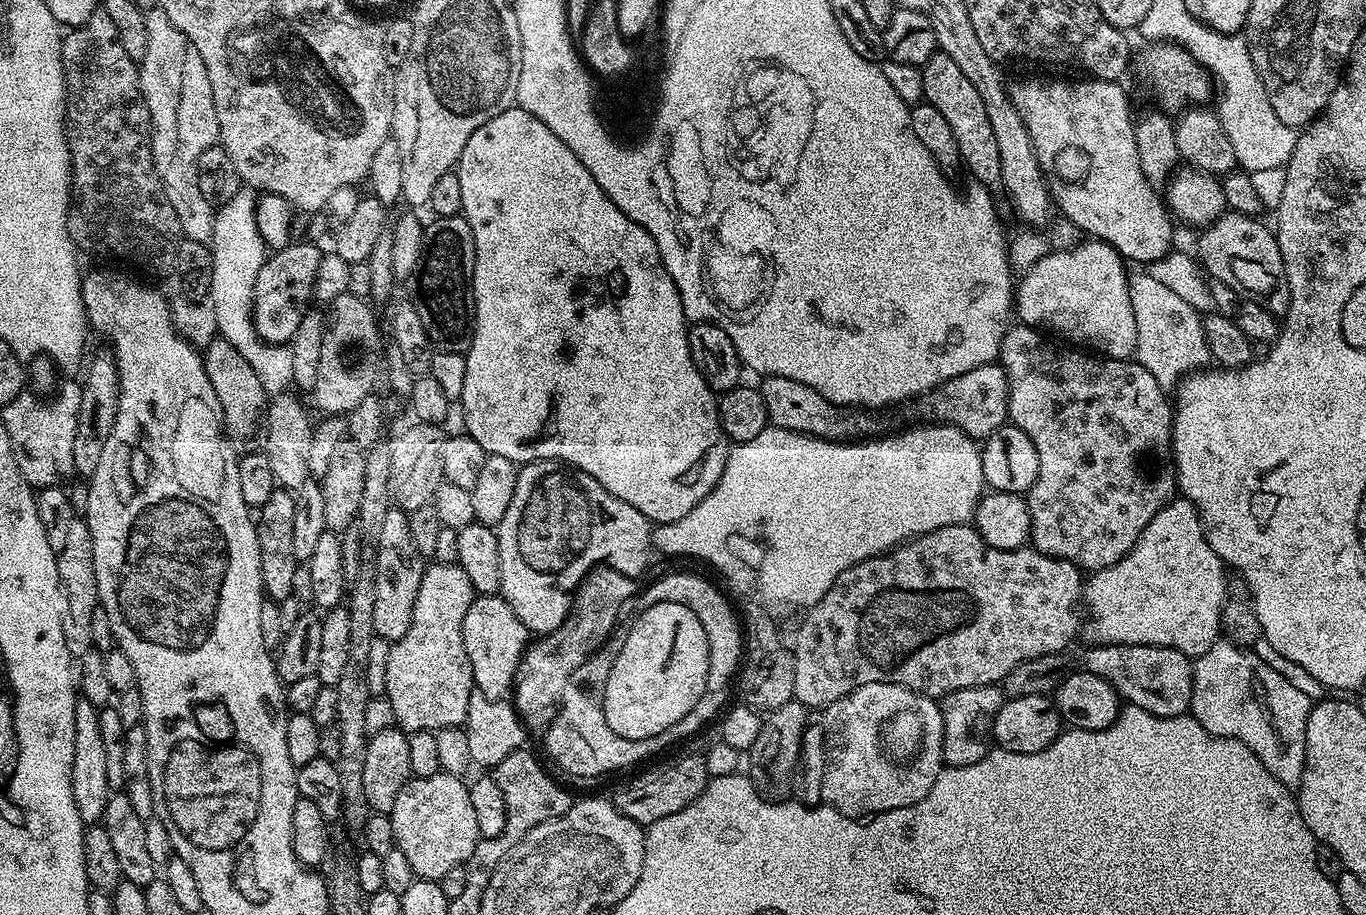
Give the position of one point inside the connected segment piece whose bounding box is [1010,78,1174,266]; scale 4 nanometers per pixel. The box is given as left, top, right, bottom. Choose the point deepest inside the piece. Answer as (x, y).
(1083, 133)

